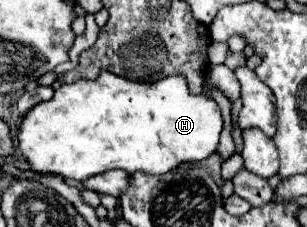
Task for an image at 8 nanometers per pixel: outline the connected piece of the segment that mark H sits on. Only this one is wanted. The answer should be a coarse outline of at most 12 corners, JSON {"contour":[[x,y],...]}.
{"contour":[[184,76],[76,80],[20,122],[38,172],[166,174],[224,120]]}

